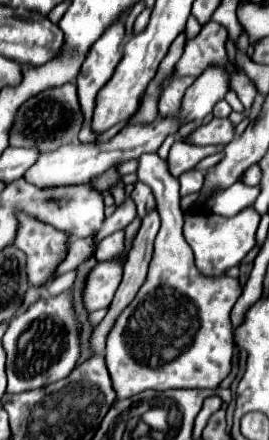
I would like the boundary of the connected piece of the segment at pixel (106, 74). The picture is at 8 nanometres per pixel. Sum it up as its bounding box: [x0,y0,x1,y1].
[77,23,125,125]

